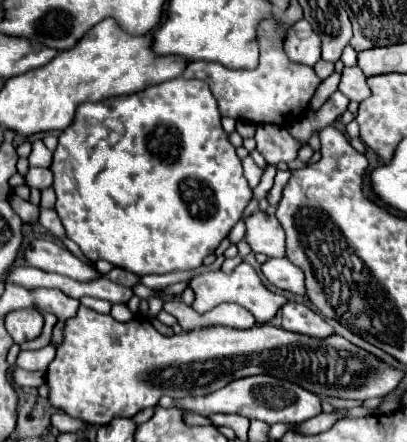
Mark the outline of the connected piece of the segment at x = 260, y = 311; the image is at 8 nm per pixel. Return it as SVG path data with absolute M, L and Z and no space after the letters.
M248 262L238 264L230 274L226 274L226 272L222 272L222 270L204 272L204 274L200 274L200 276L196 276L196 278L190 282L190 286L192 286L194 296L196 296L194 302L192 302L192 308L194 308L196 312L200 312L200 314L212 310L212 308L218 306L218 304L236 302L236 304L248 308L255 316L256 321L266 323L270 322L270 320L276 316L276 312L282 308L284 302L288 302L284 296L278 296L278 294L270 292L270 290L262 284L260 276L256 274L256 270L254 270Z

